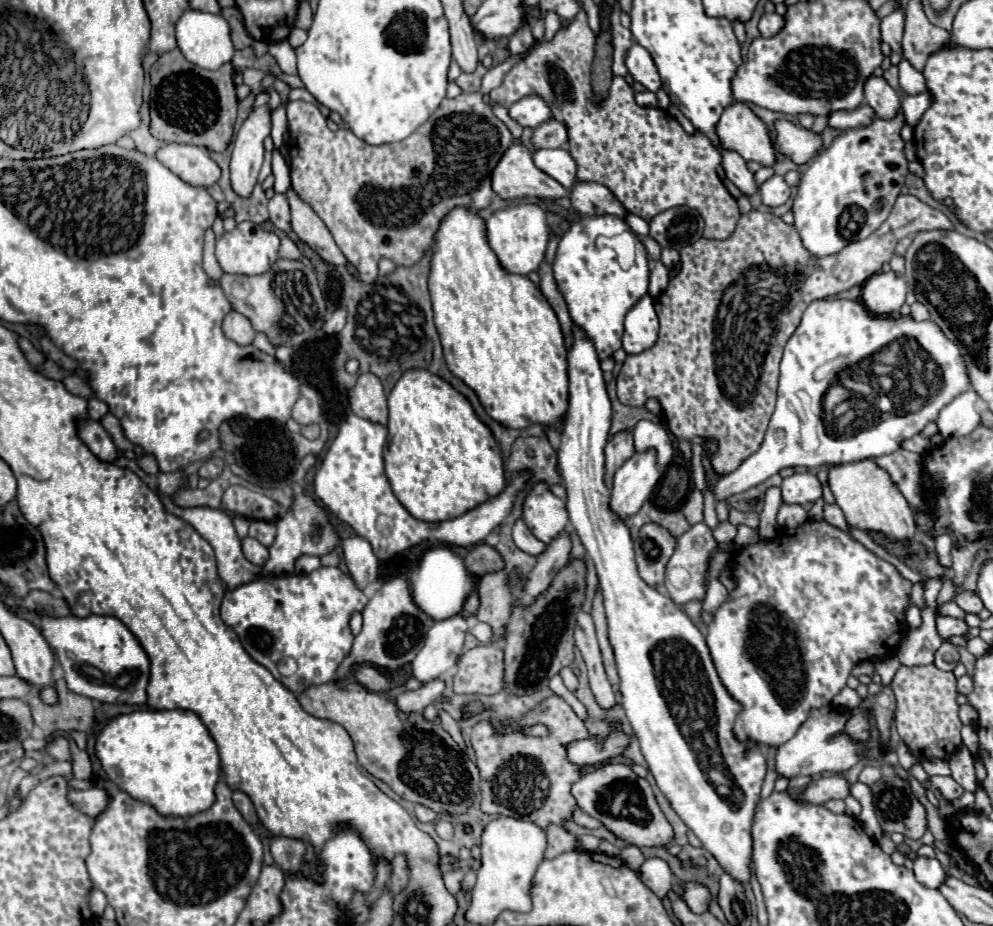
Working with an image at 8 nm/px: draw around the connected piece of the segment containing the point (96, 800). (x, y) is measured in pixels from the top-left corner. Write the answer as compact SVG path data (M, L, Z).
M88 788L88 790L70 790L70 802L84 814L96 818L104 808L108 808L108 792L104 788Z

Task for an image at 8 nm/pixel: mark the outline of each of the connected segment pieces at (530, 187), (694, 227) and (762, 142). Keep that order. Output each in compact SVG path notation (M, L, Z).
M512 144L496 170L492 172L492 190L504 198L546 198L560 200L568 196L568 190L552 176L540 172L532 162L532 152L524 144Z
M686 206L670 208L650 220L650 236L662 248L680 250L702 238L702 230L704 220L696 210Z
M734 102L724 108L716 134L720 148L738 152L746 162L754 160L762 166L772 166L776 152L772 146L768 126L742 102Z

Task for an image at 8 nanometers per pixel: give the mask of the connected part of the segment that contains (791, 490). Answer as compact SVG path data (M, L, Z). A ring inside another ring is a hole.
M792 474L782 482L784 504L814 504L822 496L822 484L816 474Z

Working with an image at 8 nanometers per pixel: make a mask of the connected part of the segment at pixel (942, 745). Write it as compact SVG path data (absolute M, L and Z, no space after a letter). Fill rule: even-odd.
M934 664L912 668L900 666L890 686L896 694L894 722L900 738L910 748L910 752L918 758L948 760L952 752L962 744L960 738L962 722L958 718L958 702L956 702L958 696L956 676L952 672L938 670Z

